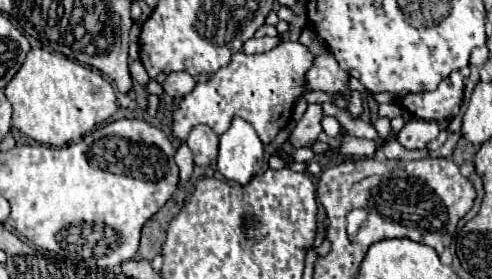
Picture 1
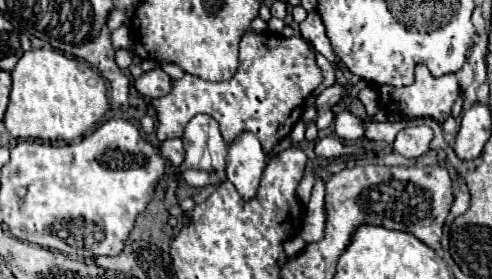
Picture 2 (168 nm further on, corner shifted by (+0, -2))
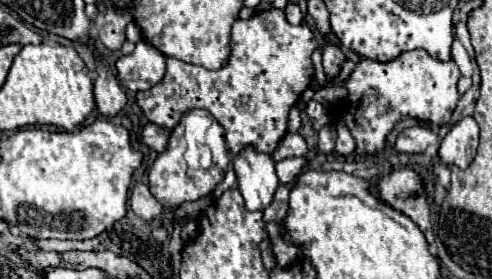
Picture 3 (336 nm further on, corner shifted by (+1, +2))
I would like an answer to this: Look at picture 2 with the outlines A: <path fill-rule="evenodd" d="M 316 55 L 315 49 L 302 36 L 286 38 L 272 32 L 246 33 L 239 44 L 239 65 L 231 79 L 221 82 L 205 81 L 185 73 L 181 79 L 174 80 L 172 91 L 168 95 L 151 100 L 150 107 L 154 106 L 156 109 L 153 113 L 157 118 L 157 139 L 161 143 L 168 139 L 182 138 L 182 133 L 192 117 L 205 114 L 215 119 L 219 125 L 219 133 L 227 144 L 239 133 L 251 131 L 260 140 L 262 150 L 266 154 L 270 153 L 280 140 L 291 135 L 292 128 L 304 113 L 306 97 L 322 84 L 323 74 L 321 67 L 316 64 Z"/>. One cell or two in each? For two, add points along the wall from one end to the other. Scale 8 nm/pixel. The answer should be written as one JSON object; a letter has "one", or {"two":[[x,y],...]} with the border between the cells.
{"A":"one"}

